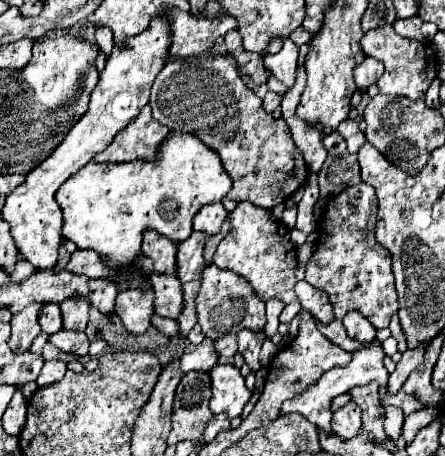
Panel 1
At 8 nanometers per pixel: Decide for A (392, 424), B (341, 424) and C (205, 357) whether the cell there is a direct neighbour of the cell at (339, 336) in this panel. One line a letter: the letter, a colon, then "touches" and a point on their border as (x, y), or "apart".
A: apart
B: apart
C: apart

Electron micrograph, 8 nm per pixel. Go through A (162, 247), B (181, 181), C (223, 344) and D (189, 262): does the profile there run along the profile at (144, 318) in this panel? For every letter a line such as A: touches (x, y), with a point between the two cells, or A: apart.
A: apart
B: touches (135, 287)
C: apart
D: apart

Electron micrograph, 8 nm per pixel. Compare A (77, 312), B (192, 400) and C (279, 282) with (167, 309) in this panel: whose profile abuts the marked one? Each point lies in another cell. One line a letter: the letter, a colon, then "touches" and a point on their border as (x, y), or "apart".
A: apart
B: apart
C: apart

